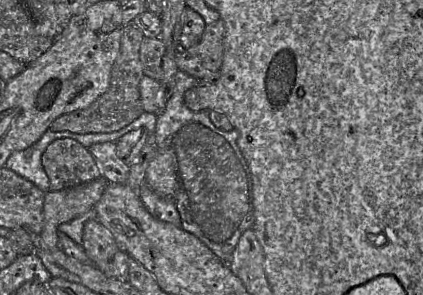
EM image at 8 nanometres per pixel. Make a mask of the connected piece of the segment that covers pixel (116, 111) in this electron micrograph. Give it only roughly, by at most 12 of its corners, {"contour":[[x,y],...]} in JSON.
{"contour":[[122,28],[107,91],[49,130],[112,133],[144,113],[144,35]]}

